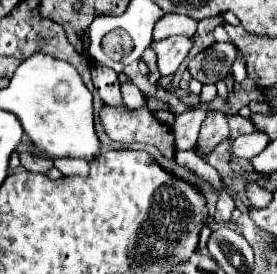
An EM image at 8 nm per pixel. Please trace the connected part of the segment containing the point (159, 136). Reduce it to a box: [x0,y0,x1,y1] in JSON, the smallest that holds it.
[98,105,176,161]

